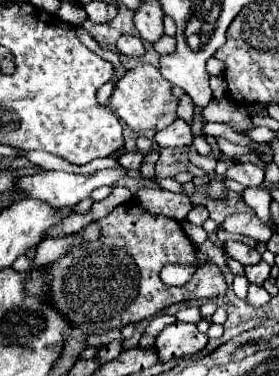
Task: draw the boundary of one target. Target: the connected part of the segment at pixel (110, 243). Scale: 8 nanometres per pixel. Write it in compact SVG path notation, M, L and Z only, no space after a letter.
M128 201L128 203L118 205L108 217L100 219L98 225L102 229L102 237L98 241L80 245L72 253L68 253L64 259L48 265L50 291L52 291L50 295L54 299L52 303L60 309L60 313L66 313L72 327L78 327L88 335L106 333L112 329L120 329L128 323L138 323L142 319L148 319L174 303L192 301L192 299L214 299L226 293L224 277L218 271L218 267L212 263L198 267L194 271L194 277L182 287L170 287L160 279L160 271L168 263L194 263L196 261L194 245L190 243L182 225L176 219L170 219L164 215L152 215L144 211L138 203Z

